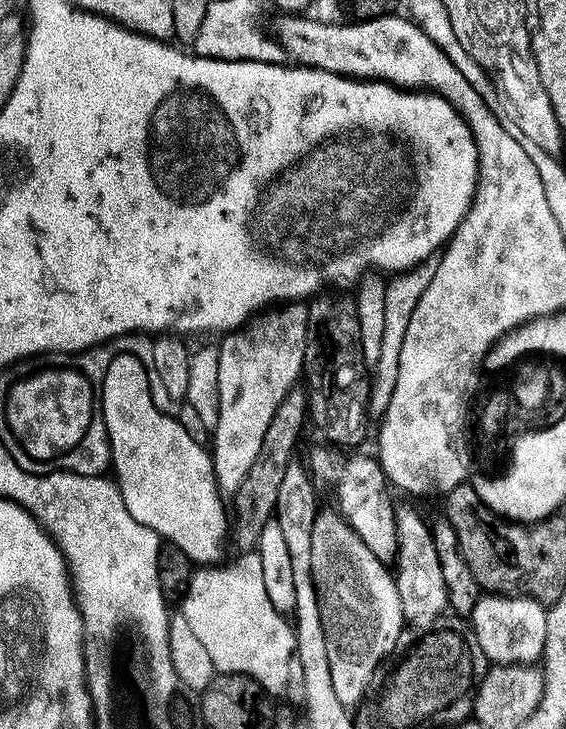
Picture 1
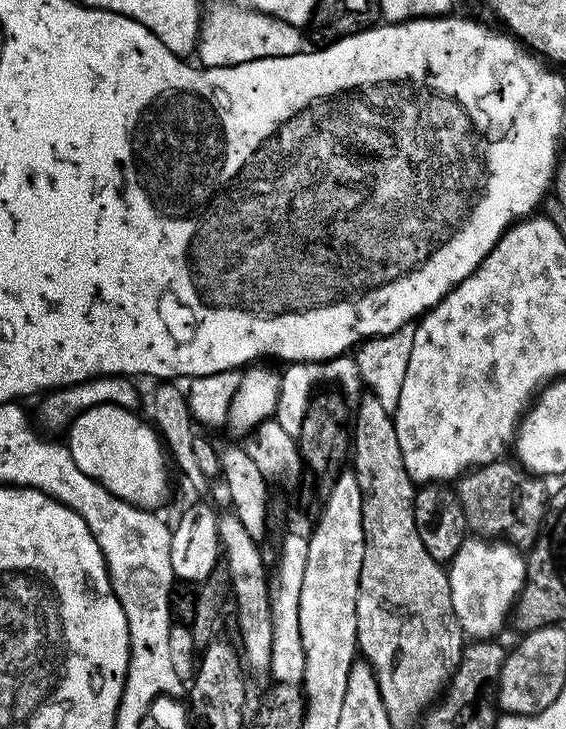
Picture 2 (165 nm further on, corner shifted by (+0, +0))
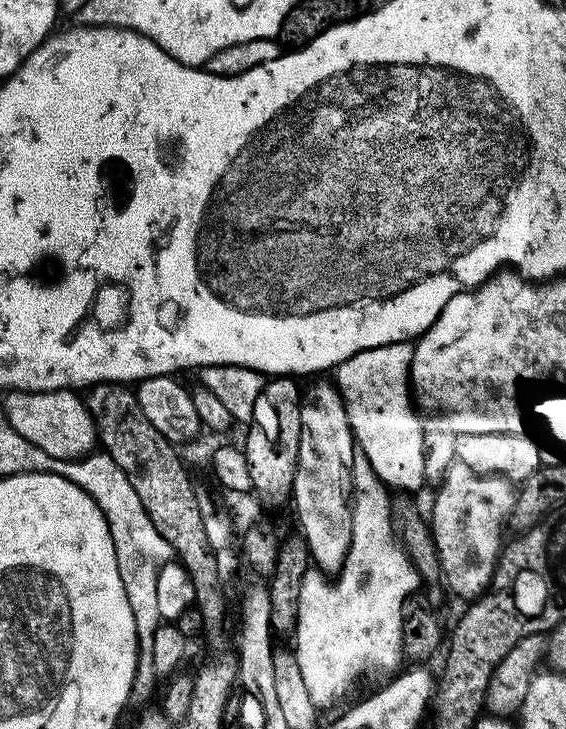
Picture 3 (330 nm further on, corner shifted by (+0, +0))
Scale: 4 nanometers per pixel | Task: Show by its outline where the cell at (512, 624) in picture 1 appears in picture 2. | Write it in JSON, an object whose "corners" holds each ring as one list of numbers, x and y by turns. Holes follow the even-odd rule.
{"corners":[[468,538,457,554,453,556,451,563,447,565,446,571,448,573,448,581,450,582,450,602,452,603,452,613,458,618,461,628,464,629,465,633,472,638,492,638,504,628,504,623,509,623,510,617,513,615,516,607,516,602,520,598,520,592,524,589,524,581,528,579,528,565,525,557,522,555,521,549,517,548,516,545,507,542,493,542,488,538]]}

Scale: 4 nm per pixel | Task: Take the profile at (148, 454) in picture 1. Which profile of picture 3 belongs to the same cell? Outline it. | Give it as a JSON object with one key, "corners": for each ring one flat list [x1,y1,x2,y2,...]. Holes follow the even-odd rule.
{"corners":[[67,388,57,392,10,392,3,397,5,412,3,415,15,432,22,434,27,440,33,440,39,448,46,450,46,454,59,460,78,460,95,449,92,447,96,444,96,436,98,440,98,420,91,407,85,401,83,404,76,396,79,395]]}

